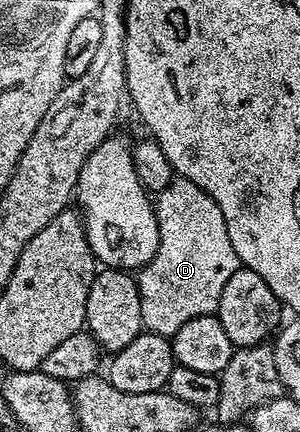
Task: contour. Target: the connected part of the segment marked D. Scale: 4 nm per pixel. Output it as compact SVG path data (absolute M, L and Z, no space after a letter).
M174 178L155 199L159 249L153 262L136 276L143 309L142 328L155 335L173 336L191 317L216 312L223 285L239 270L239 260L227 235L223 209L199 185Z

